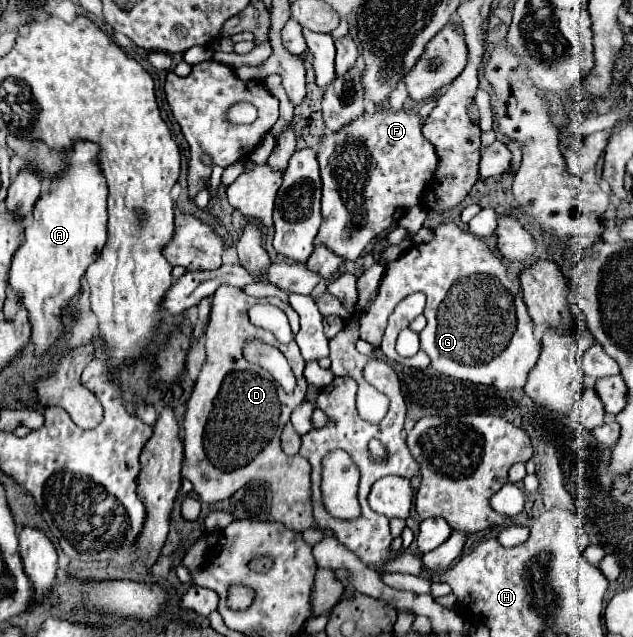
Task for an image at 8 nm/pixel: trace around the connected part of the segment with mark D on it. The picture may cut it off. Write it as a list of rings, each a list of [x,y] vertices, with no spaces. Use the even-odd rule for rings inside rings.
[[[222,285],[214,293],[210,323],[206,329],[206,363],[196,379],[186,411],[182,475],[194,483],[196,495],[206,503],[230,499],[246,483],[272,477],[272,519],[284,523],[288,529],[304,531],[308,527],[316,527],[310,507],[310,463],[306,463],[300,455],[286,455],[280,447],[280,433],[290,421],[290,413],[306,397],[306,363],[298,353],[296,341],[280,345],[270,331],[258,329],[250,323],[248,309],[256,303],[272,303],[280,307],[290,321],[292,333],[298,333],[298,313],[280,299],[254,299],[230,285]],[[250,337],[260,337],[284,353],[296,375],[296,389],[292,393],[286,393],[268,371],[242,357],[242,343]],[[228,377],[230,395],[226,395],[224,389]]]

